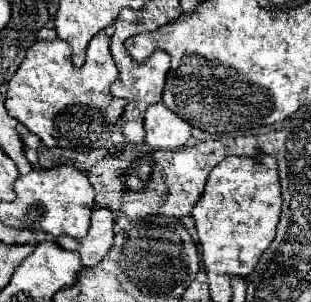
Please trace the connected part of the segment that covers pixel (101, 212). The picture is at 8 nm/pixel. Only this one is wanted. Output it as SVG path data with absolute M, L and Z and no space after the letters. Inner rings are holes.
M95 208L91 214L89 234L81 240L71 236L59 236L57 244L65 250L79 252L87 268L97 266L113 246L113 212L109 208Z

